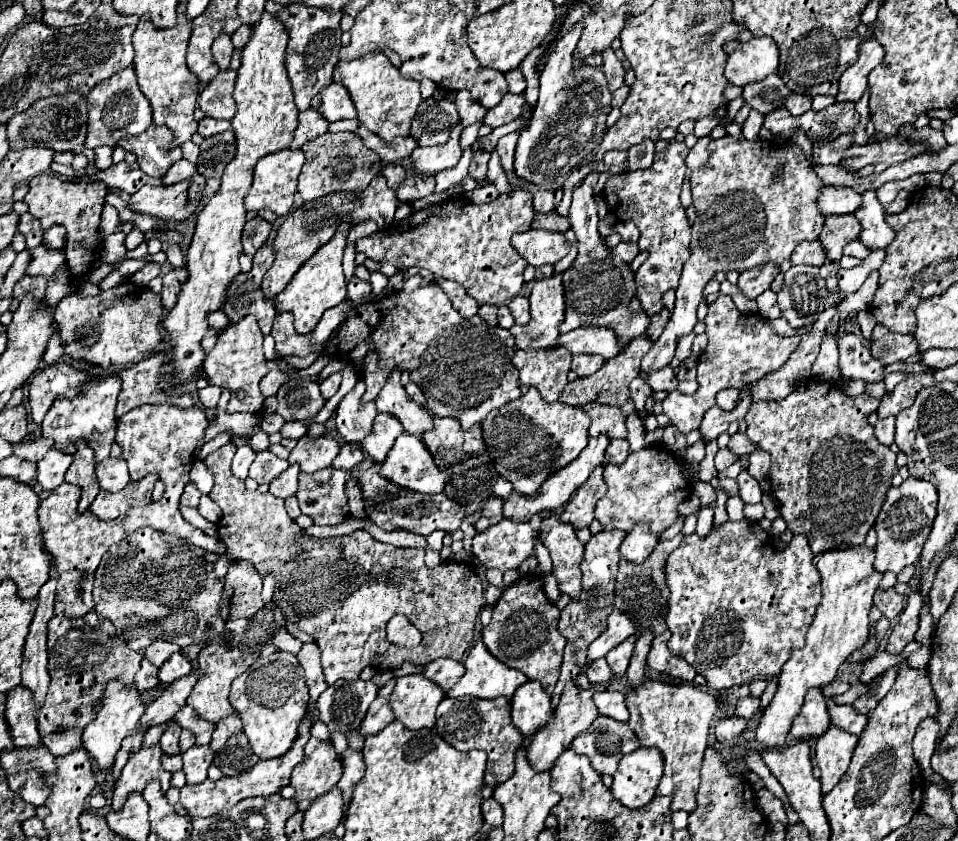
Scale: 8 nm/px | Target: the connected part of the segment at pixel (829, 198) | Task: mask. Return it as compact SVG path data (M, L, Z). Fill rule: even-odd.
M823 187L817 205L823 215L845 215L861 205L861 195L847 187Z

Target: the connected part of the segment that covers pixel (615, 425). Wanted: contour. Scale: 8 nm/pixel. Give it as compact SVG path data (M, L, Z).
M587 403L583 409L591 419L588 430L590 437L598 437L601 433L605 433L609 439L627 437L625 415L621 409L609 405L597 405L597 403Z

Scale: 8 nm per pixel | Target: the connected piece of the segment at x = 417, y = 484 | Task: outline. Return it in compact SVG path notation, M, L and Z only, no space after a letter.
M409 433L397 437L379 473L397 487L409 491L433 495L445 489L445 477L435 465L433 455L419 437Z

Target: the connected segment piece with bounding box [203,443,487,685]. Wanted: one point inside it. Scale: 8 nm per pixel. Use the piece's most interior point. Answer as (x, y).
(342, 591)

